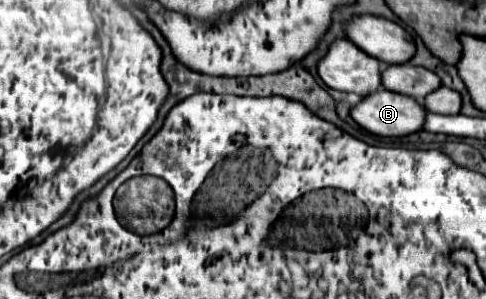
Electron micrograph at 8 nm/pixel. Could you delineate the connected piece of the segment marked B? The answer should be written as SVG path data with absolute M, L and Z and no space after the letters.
M380 89L368 97L364 97L354 109L352 109L352 117L358 125L362 125L366 131L380 135L380 137L404 137L416 131L424 129L426 123L426 107L412 99L412 97L404 97L400 93L392 93L386 89Z

